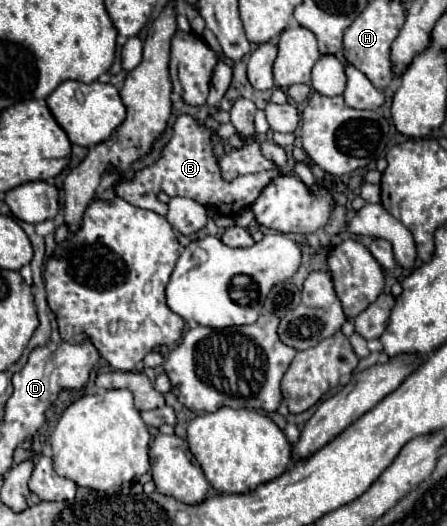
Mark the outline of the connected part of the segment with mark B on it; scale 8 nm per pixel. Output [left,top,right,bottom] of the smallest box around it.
[114,114,280,218]

